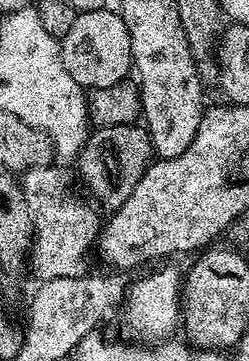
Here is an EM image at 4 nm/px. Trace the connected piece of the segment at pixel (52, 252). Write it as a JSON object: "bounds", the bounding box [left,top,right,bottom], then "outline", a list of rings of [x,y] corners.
{"bounds":[19,163,103,282],"outline":[[[50,163],[28,169],[19,177],[27,201],[27,211],[31,211],[35,234],[27,265],[28,268],[33,268],[38,282],[82,276],[86,272],[85,256],[88,255],[89,248],[92,250],[96,246],[103,228],[102,214],[73,190],[74,178],[71,173],[69,178],[67,170],[56,169],[55,166]]]}

